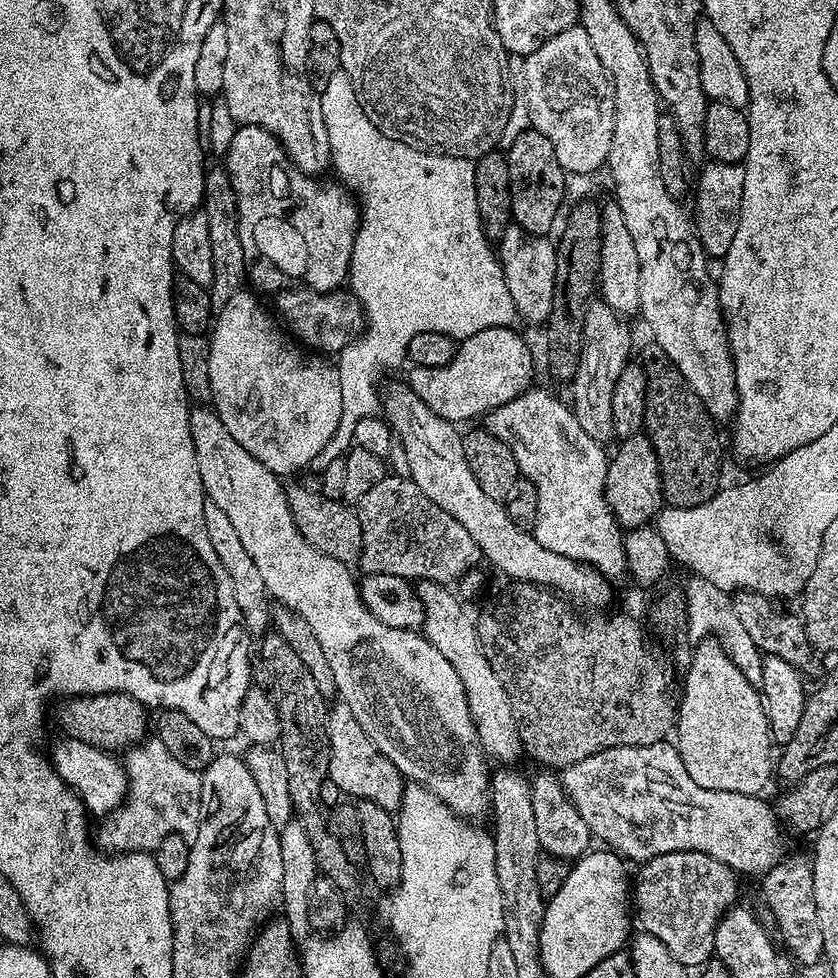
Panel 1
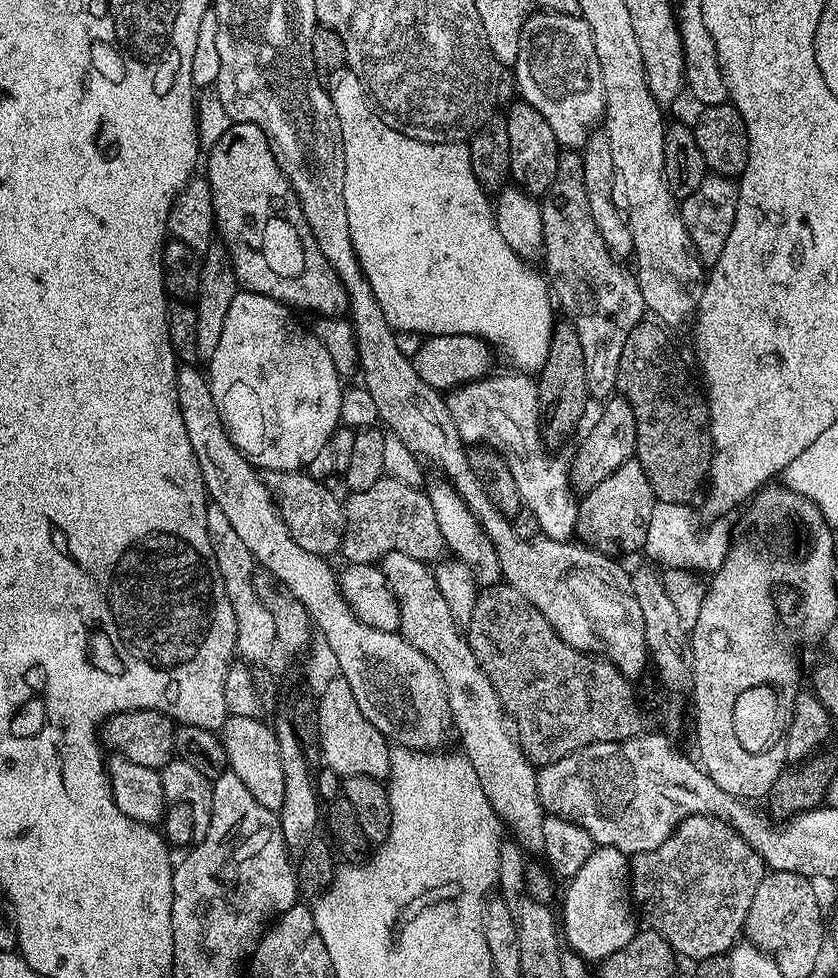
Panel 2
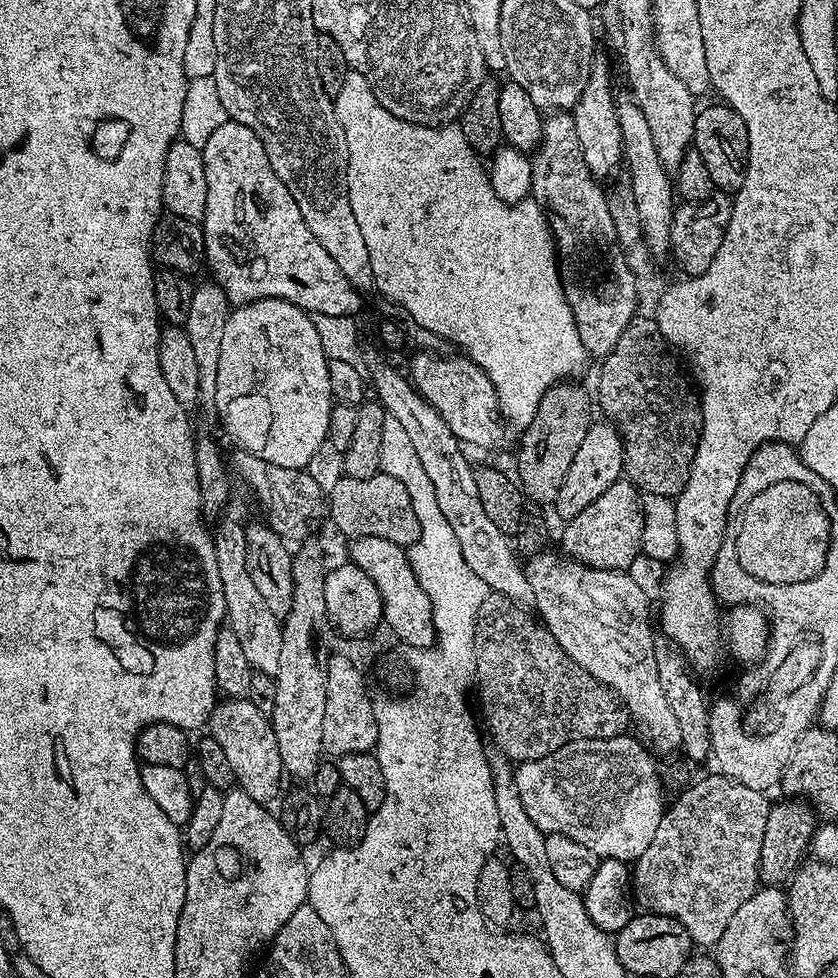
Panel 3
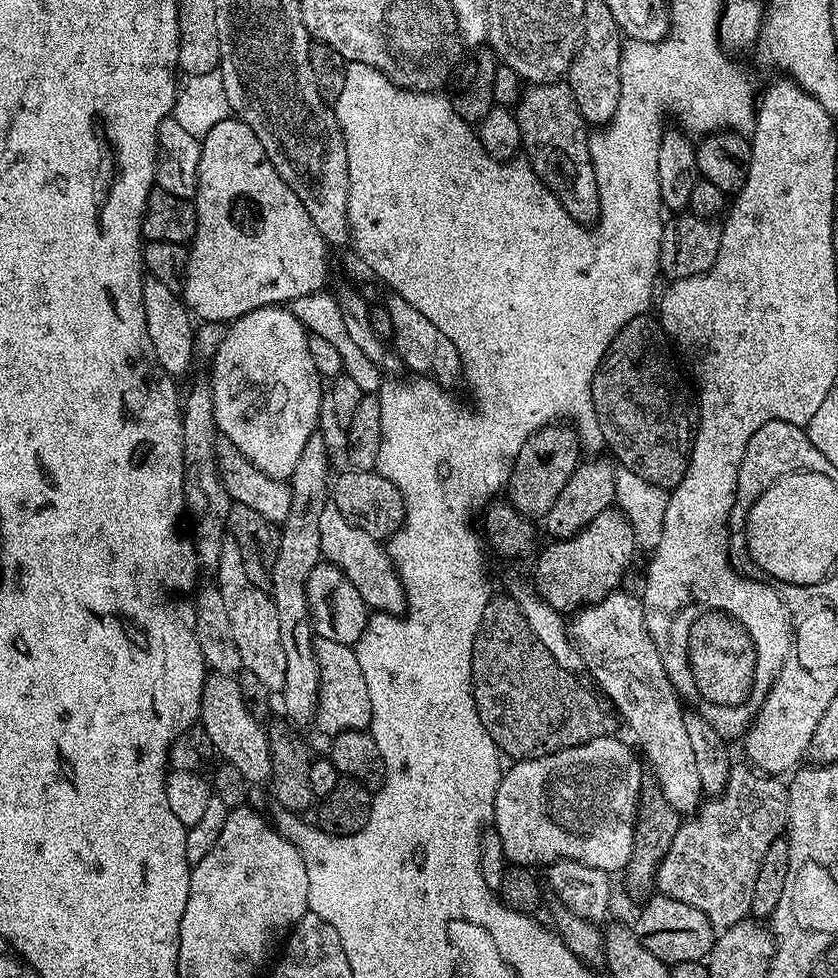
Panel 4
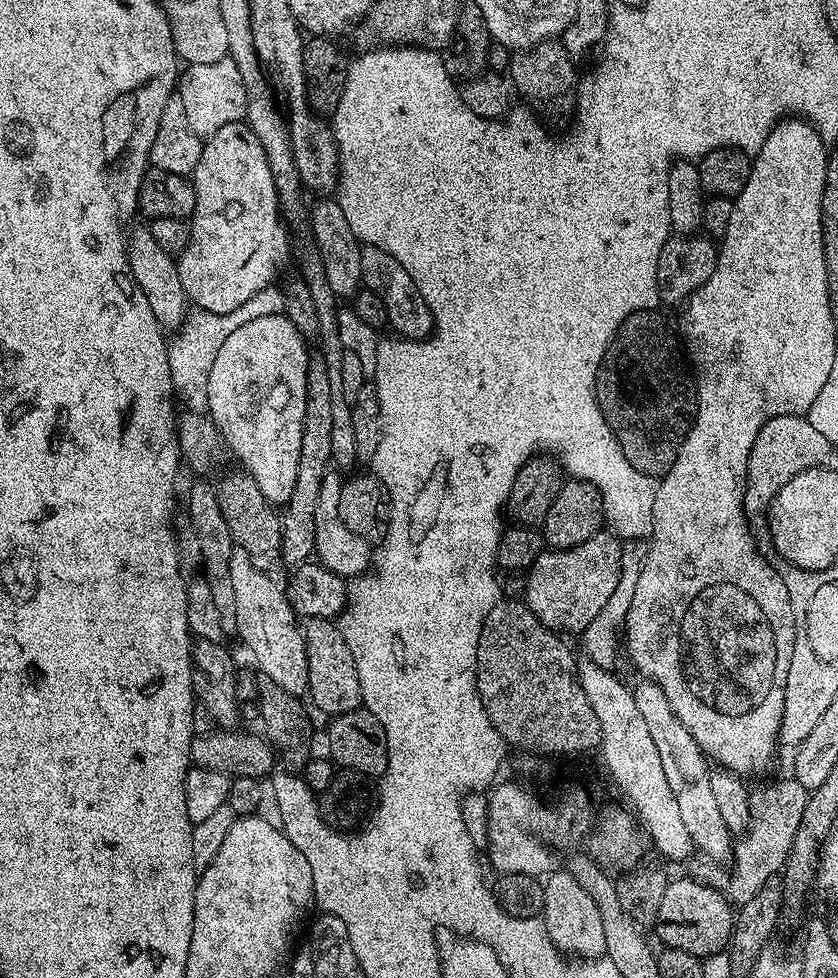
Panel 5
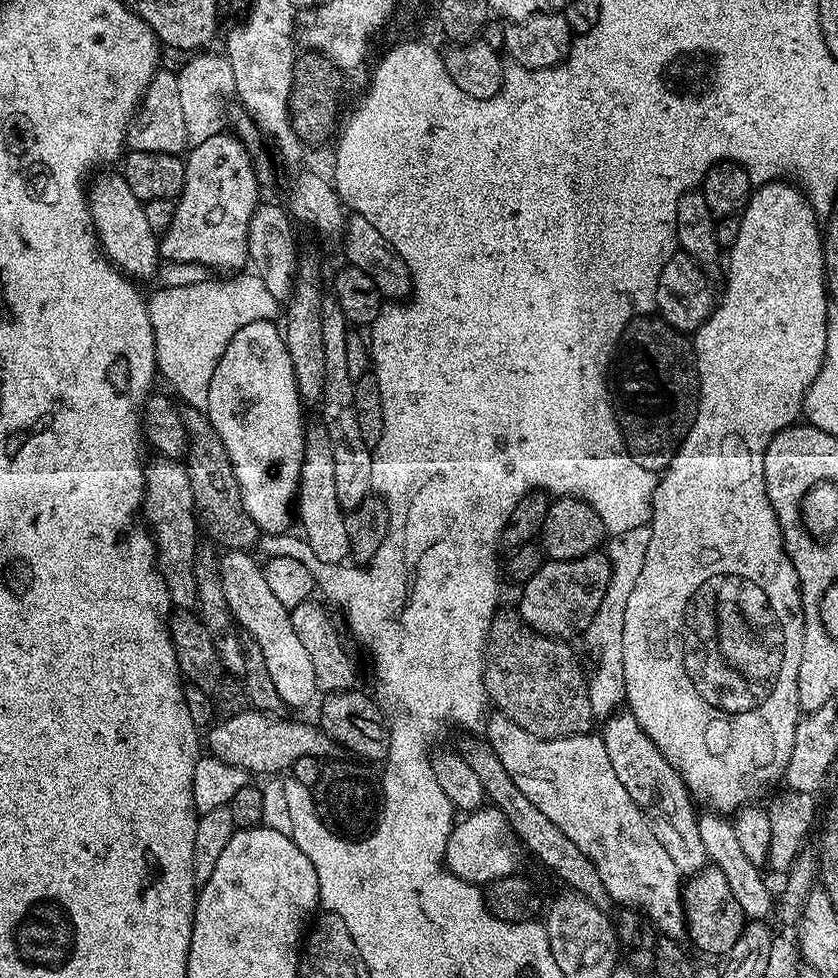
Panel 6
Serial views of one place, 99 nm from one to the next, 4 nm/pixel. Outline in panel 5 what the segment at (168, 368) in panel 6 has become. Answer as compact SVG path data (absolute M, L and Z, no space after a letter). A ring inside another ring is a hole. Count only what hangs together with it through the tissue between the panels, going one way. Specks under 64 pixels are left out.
M269 286L258 290L248 302L242 302L238 310L230 310L230 314L216 314L197 307L185 315L180 327L175 329L173 338L168 344L168 361L170 362L170 378L175 395L184 403L183 407L189 412L208 411L208 383L210 370L214 366L222 342L238 330L238 326L246 326L254 318L278 316L284 310L284 294L279 287Z

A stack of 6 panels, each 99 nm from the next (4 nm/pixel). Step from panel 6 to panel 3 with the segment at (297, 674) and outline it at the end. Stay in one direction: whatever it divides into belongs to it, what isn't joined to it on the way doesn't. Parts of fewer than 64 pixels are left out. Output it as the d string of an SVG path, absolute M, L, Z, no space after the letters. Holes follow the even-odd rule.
M221 519L220 525L214 528L214 558L218 558L218 578L222 578L222 594L226 598L226 624L234 634L238 634L238 642L242 642L242 654L246 654L246 662L250 662L253 672L261 672L270 677L278 674L278 657L282 654L281 621L270 610L266 610L266 602L258 594L254 582L250 582L250 574L246 570L246 534L245 525L236 520Z

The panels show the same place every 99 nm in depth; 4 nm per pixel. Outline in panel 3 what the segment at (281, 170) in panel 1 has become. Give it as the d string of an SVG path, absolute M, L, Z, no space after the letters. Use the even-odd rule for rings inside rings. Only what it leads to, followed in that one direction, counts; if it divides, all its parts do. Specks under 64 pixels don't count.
M228 120L206 141L202 150L206 166L206 214L202 221L204 260L212 267L211 279L222 286L233 305L248 304L252 300L288 300L309 314L346 315L355 317L360 308L361 293L338 270L334 258L322 250L322 245L306 226L294 194L286 190L282 178L274 174L266 150L250 130L236 120Z

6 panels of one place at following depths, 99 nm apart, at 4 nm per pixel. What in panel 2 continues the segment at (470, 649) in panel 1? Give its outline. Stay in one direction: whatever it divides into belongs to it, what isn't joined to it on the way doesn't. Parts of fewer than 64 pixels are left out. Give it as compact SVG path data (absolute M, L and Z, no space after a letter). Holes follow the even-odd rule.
M391 552L379 561L378 567L384 571L386 582L390 590L394 590L394 598L398 602L400 611L400 635L404 636L414 650L422 650L430 662L438 670L438 674L444 683L444 689L448 695L448 709L452 715L452 728L460 735L459 747L462 755L468 759L470 766L474 766L474 774L478 774L478 782L482 782L482 790L490 802L490 806L496 812L501 825L506 829L513 841L524 849L525 853L543 853L542 822L546 815L544 807L538 798L538 786L536 785L537 769L524 751L521 750L516 738L515 731L509 721L508 715L504 713L502 702L490 686L490 678L486 678L486 670L478 666L478 658L468 645L467 635L462 631L461 625L454 618L446 598L442 598L442 590L438 590L435 571L425 561L418 558L410 558L410 554L398 554Z

